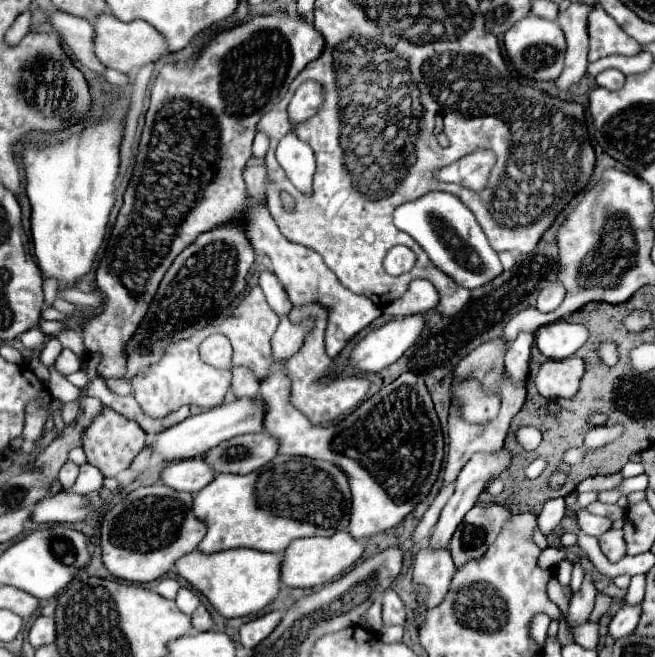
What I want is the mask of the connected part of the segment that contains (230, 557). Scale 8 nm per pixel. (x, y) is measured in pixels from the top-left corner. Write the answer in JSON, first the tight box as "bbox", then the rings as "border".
{"bbox":[175,548,283,618],"border":[[[231,548],[215,554],[203,554],[199,550],[193,550],[191,554],[183,556],[175,564],[175,568],[187,582],[191,582],[199,592],[207,596],[207,600],[221,616],[241,618],[263,612],[279,596],[281,562],[283,554],[259,552],[251,548]]]}

